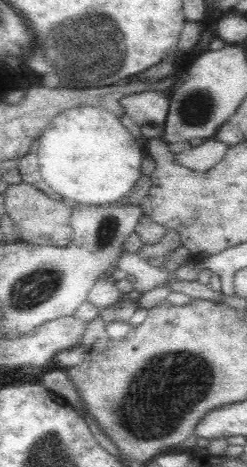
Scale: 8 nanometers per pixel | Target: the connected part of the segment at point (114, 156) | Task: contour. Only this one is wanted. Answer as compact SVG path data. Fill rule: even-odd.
M78 107L62 112L39 136L37 161L44 182L56 191L58 198L72 198L82 204L110 204L124 198L141 175L142 145L119 118L100 107Z

